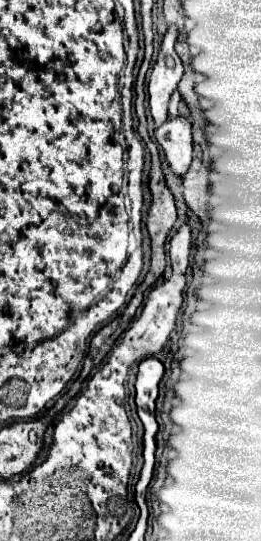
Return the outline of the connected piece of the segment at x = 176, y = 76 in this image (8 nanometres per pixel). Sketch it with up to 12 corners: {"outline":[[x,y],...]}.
{"outline":[[177,27],[161,41],[149,75],[149,111],[155,127],[167,119],[171,93],[183,75],[175,51]]}

